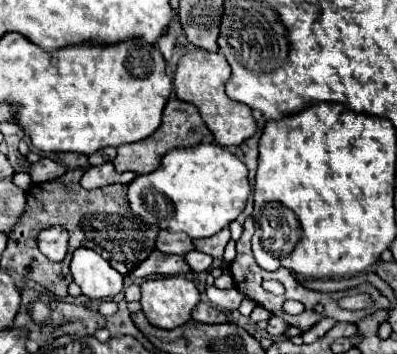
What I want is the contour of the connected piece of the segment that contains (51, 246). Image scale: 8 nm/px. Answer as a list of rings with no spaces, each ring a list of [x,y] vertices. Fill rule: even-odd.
[[[43,229],[39,233],[37,245],[47,259],[63,261],[67,255],[67,241],[69,241],[69,235],[65,229]]]

